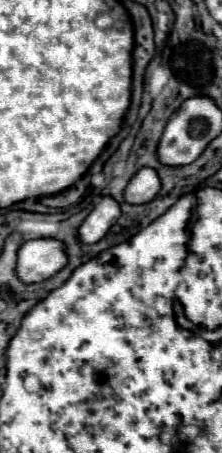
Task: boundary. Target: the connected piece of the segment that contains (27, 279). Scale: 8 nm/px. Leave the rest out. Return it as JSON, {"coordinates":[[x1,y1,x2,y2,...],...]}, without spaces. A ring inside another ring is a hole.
{"coordinates":[[53,238,27,240,17,252,17,278,23,284,33,284,57,274,67,264,67,256,61,246,63,244]]}

